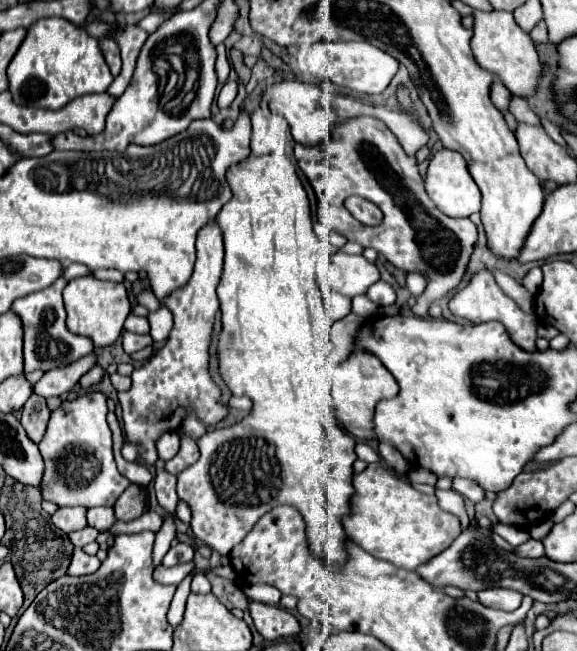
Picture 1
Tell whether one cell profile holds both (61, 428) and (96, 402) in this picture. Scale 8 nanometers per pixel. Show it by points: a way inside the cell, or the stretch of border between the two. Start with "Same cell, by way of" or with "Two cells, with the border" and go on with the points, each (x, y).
Same cell, by way of (63, 422), (74, 429)

